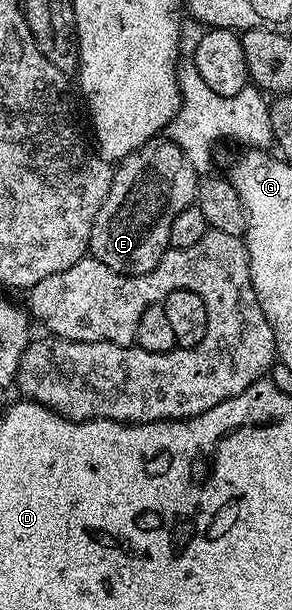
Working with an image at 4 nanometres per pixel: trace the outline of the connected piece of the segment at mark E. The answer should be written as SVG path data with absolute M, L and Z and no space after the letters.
M168 138L150 142L141 151L120 161L113 173L111 190L103 206L99 206L99 214L95 214L89 235L88 255L103 262L103 266L115 270L120 276L142 276L153 272L169 248L171 224L183 210L194 207L198 179L199 174L191 162L187 162L187 154L183 154L183 150Z

